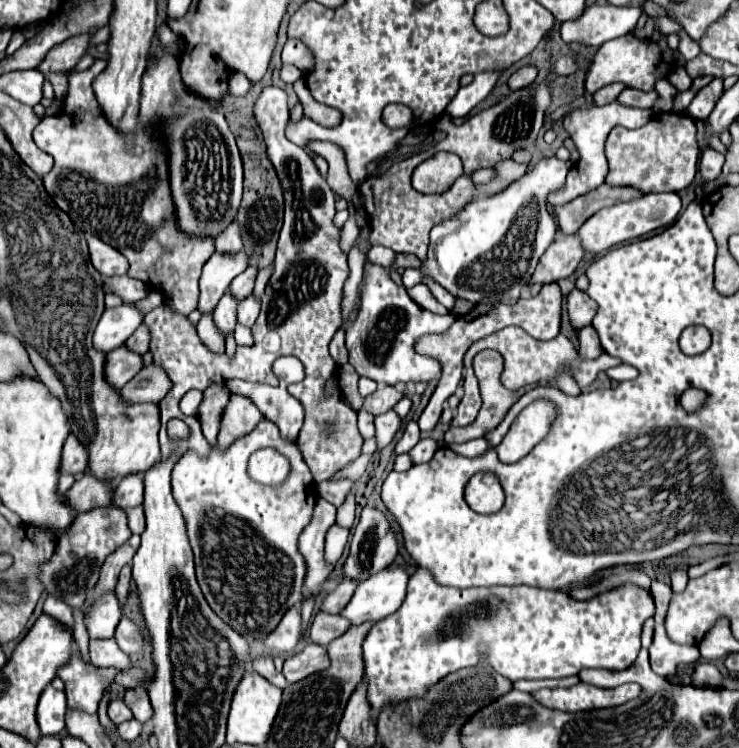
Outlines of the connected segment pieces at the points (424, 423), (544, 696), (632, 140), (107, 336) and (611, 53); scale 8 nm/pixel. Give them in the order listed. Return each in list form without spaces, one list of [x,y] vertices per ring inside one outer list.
[[[557,283],[543,285],[543,289],[535,297],[529,297],[529,299],[521,297],[513,305],[475,305],[469,313],[457,315],[447,333],[425,335],[425,337],[417,339],[417,345],[415,345],[417,353],[433,357],[441,363],[441,379],[437,383],[437,389],[433,391],[433,395],[429,399],[429,405],[423,409],[423,413],[419,417],[421,431],[431,431],[437,425],[437,421],[441,417],[441,411],[443,411],[443,403],[455,393],[455,389],[461,381],[461,371],[463,371],[461,361],[463,361],[465,351],[475,341],[479,341],[479,339],[483,339],[483,337],[487,337],[487,335],[491,335],[499,329],[505,329],[509,325],[517,325],[523,331],[527,331],[533,339],[541,339],[541,341],[553,339],[555,335],[559,335],[559,329],[561,329],[561,291],[559,291],[559,285]]]
[[[579,683],[569,689],[539,689],[533,691],[531,697],[557,711],[589,711],[589,709],[607,709],[615,705],[623,705],[625,701],[631,701],[641,695],[641,685],[637,683],[625,683],[615,689],[597,689],[587,683]]]
[[[683,113],[655,115],[647,125],[639,129],[615,127],[605,143],[609,159],[609,185],[631,185],[643,193],[655,191],[681,191],[693,183],[697,173],[699,147],[695,141],[695,119]]]
[[[123,303],[121,307],[107,309],[93,333],[93,347],[101,353],[109,353],[125,343],[125,339],[141,325],[143,315],[131,303]]]
[[[649,17],[647,23],[652,23],[652,21],[653,25],[645,25],[642,32],[633,30],[599,47],[585,73],[585,89],[589,93],[595,93],[601,87],[605,87],[609,83],[617,83],[617,81],[627,87],[633,87],[633,89],[653,91],[657,79],[667,77],[677,68],[674,50],[668,47],[667,36],[655,30],[655,18]]]

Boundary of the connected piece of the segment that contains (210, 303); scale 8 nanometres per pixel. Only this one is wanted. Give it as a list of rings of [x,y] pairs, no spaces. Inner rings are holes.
[[[245,251],[237,253],[231,259],[221,257],[219,253],[211,255],[211,259],[205,263],[203,275],[199,279],[199,291],[201,293],[199,293],[197,309],[201,311],[201,315],[207,315],[217,307],[217,303],[225,295],[229,283],[245,269],[247,269]]]

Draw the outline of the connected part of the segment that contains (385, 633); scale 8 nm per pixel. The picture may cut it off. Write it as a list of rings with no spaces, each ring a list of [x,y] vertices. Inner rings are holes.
[[[417,569],[417,573],[409,579],[403,605],[397,609],[397,613],[375,623],[369,629],[367,639],[363,641],[367,701],[371,705],[373,719],[377,719],[385,707],[397,707],[407,699],[425,697],[425,693],[449,673],[455,673],[469,665],[477,665],[479,641],[489,647],[489,659],[493,659],[493,669],[509,681],[561,679],[579,675],[581,669],[623,671],[637,659],[637,653],[641,649],[641,627],[649,617],[653,617],[653,613],[655,605],[651,593],[633,583],[625,583],[579,603],[565,591],[551,591],[527,585],[497,585],[473,589],[443,587],[435,583],[427,569]],[[609,627],[613,627],[611,633],[607,633]]]

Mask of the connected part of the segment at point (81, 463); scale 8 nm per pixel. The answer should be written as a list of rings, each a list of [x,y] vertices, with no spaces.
[[[69,435],[65,445],[63,445],[63,453],[61,453],[61,473],[79,473],[87,469],[87,453],[85,447],[77,441],[77,437]]]

